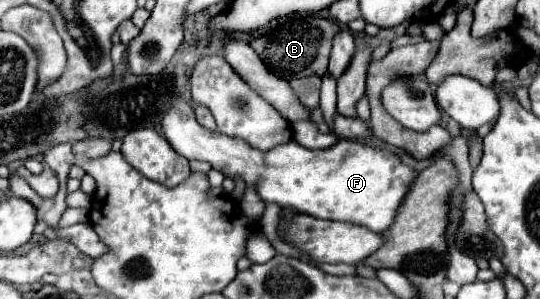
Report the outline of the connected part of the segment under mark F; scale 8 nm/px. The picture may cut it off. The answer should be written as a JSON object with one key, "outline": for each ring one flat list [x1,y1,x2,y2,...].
{"outline":[[176,101,168,109,168,113,162,119,162,129,164,129,164,137,168,139,168,143,180,155,184,155,186,159,206,161,216,171,224,173,230,179,240,177,246,185,256,189,256,193,262,197,264,203,276,203,282,209,292,209,296,213,312,215,316,219,332,219,332,221,346,221,346,223,362,225,374,233,382,233,384,229,388,229,392,225,394,213,396,213,398,205,402,203,410,183,416,177,416,173,410,167,406,167,392,151,378,149,374,145,360,145,356,141,338,141,334,147,322,149,322,151,310,151,310,149,298,145,296,141,288,141,288,143,278,145,270,151,260,151,260,149,246,145,246,141,242,141,242,139,226,137,218,131,206,131,196,121,194,111,186,101]]}

